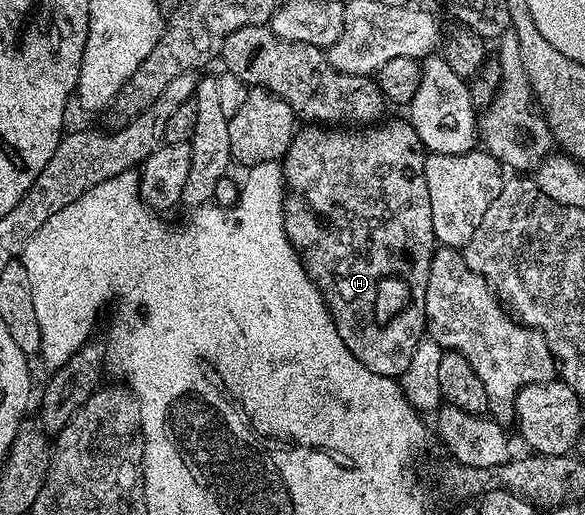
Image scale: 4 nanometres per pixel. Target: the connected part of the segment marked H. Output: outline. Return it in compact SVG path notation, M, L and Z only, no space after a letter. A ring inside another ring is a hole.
M408 120L402 122L378 121L376 124L357 128L354 134L344 134L341 128L326 128L321 124L305 124L294 133L291 144L287 148L281 162L281 170L285 173L285 231L297 253L305 263L305 271L309 279L319 288L323 300L333 317L339 336L343 336L343 344L371 372L379 376L400 379L413 362L416 348L426 337L425 301L427 300L427 280L431 260L435 253L435 239L431 224L431 192L427 192L427 176L425 175L425 159L427 149L416 135L415 128Z

